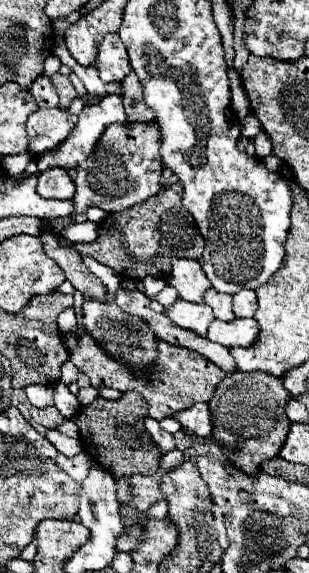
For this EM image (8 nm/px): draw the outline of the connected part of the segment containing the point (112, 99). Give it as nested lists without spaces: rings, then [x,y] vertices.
[[[106,95],[96,105],[86,105],[78,115],[76,129],[72,135],[58,147],[56,153],[46,153],[38,159],[38,169],[50,169],[54,165],[74,171],[78,161],[86,159],[90,149],[94,149],[94,141],[104,133],[106,125],[120,123],[120,117],[126,117],[122,97]]]

